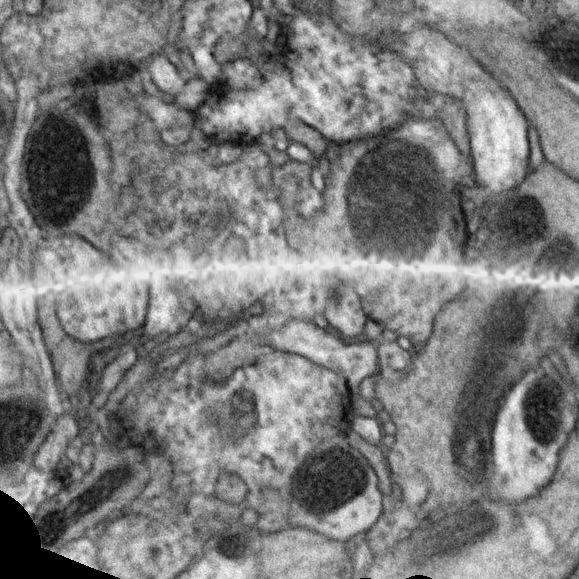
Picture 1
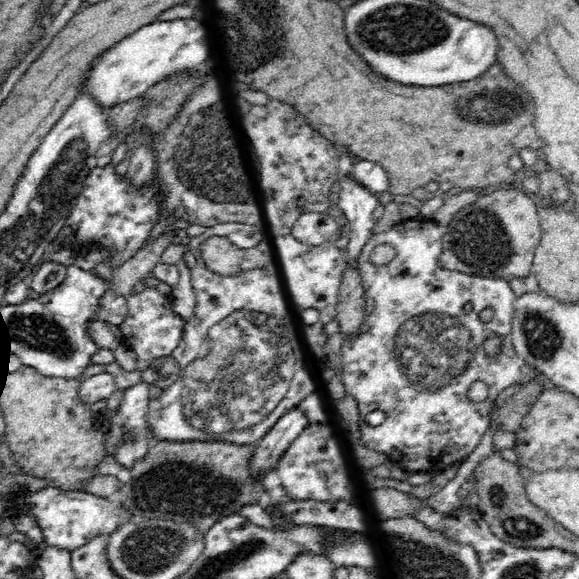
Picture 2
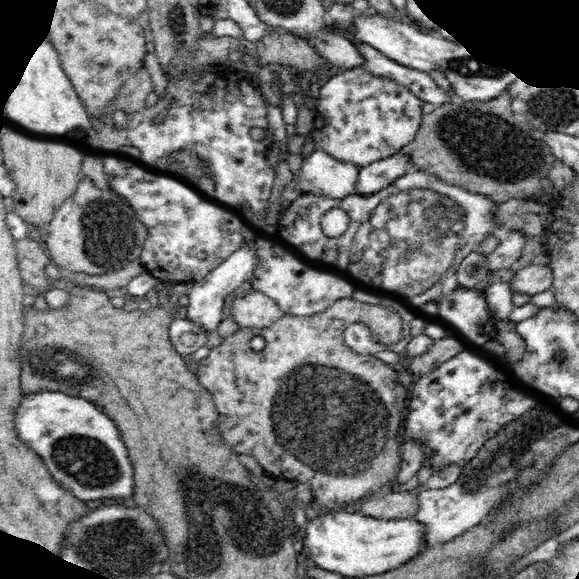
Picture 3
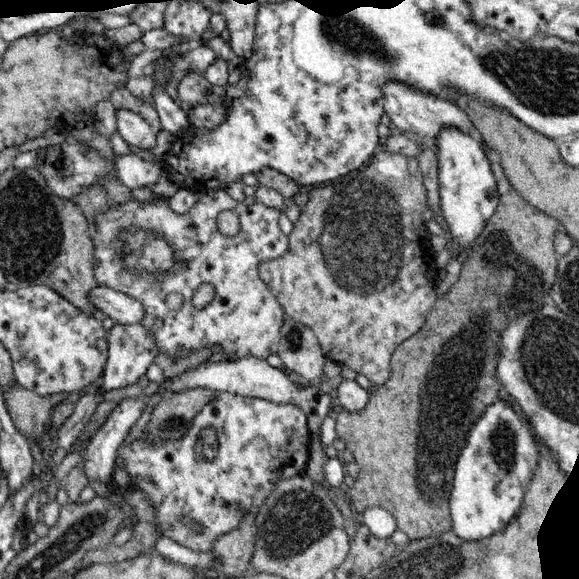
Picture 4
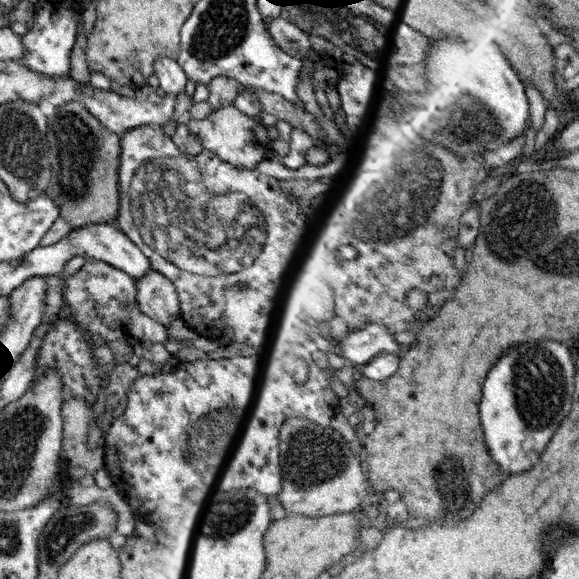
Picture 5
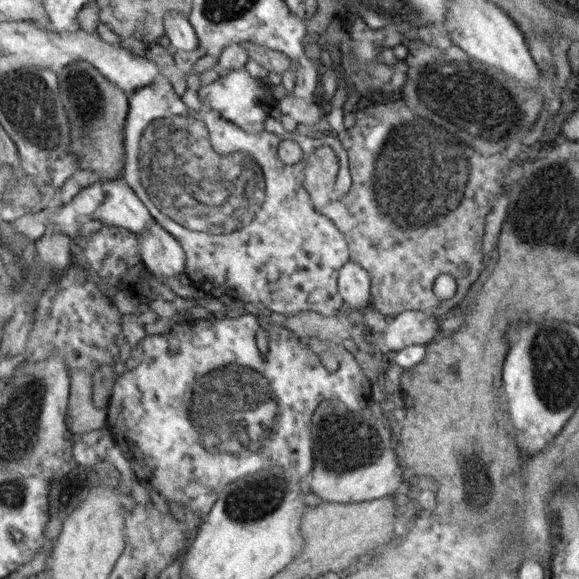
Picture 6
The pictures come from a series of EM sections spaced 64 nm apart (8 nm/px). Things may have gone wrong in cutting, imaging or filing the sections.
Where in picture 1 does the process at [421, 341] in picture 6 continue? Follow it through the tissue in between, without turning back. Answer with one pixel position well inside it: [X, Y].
[356, 362]

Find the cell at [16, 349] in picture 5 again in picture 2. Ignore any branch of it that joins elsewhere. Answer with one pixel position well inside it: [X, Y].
[350, 548]

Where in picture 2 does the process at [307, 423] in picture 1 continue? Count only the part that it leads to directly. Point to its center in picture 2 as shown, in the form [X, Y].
[420, 349]

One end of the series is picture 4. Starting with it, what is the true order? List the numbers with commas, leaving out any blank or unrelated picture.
4, 1, 3, 2, 5, 6

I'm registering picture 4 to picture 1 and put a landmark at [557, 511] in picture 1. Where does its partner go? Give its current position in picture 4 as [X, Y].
[523, 543]

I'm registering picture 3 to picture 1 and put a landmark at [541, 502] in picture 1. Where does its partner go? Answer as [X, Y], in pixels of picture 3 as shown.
[0, 419]

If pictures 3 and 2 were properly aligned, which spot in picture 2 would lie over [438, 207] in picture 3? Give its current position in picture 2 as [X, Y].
[221, 414]

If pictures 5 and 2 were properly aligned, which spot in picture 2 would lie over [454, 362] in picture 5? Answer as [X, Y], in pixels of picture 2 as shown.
[369, 108]

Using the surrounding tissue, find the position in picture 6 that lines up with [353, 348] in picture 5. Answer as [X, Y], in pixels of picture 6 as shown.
[383, 335]

